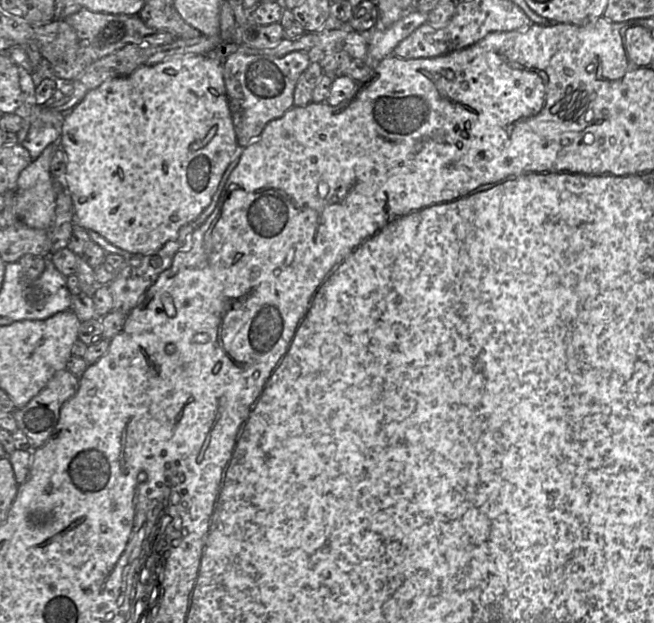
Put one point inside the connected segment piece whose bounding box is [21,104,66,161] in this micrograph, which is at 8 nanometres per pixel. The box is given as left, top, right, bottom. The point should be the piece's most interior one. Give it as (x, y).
(46, 123)

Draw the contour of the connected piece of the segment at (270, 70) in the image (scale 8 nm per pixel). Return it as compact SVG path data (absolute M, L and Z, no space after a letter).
M293 51L282 57L235 52L223 60L223 77L239 150L255 140L270 122L293 107L298 78L313 59L308 51Z

